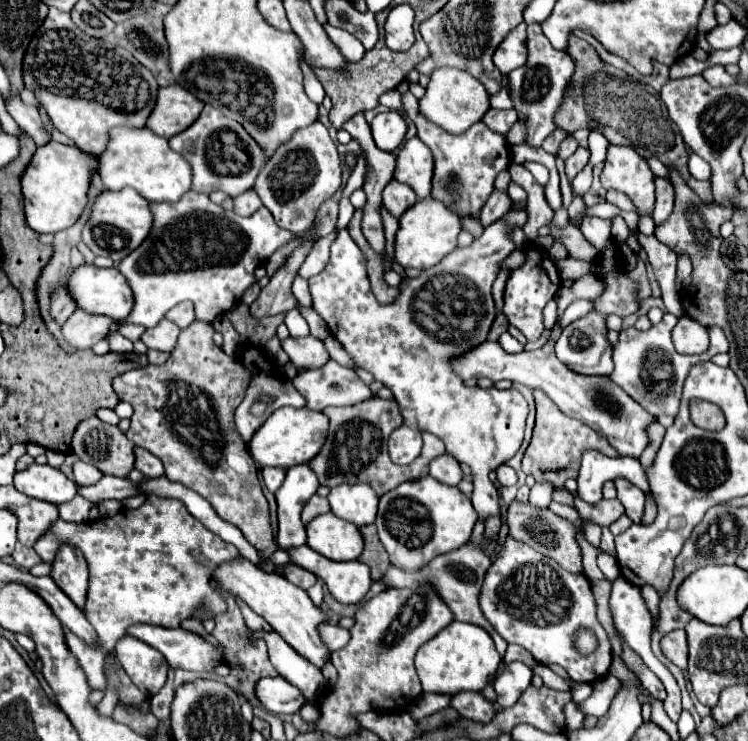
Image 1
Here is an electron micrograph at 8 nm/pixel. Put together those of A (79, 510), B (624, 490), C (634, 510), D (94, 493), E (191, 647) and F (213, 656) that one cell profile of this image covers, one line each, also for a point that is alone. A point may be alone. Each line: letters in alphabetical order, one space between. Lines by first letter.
A
B C
D
E F

